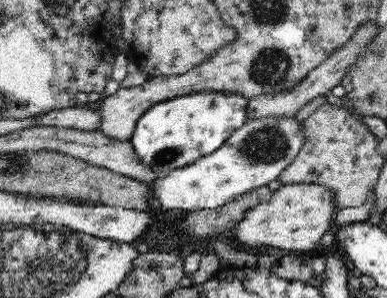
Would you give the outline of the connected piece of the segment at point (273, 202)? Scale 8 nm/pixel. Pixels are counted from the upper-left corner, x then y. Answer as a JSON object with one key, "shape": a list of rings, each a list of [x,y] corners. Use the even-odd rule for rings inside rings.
{"shape":[[[288,184],[282,185],[272,193],[266,203],[258,203],[248,209],[241,221],[234,226],[234,234],[238,242],[244,246],[272,246],[280,250],[296,253],[310,250],[319,243],[322,234],[334,224],[332,212],[337,208],[336,194],[328,186],[319,184]]]}

